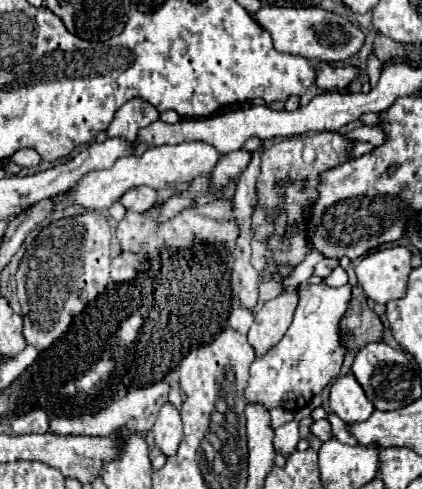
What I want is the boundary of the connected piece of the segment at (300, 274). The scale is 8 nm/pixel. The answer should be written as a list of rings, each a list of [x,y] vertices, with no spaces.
[[[312,250],[310,256],[294,270],[294,274],[290,274],[286,280],[284,280],[284,286],[300,286],[302,282],[306,282],[312,274],[314,274],[314,266],[322,260],[322,252],[318,250]]]

